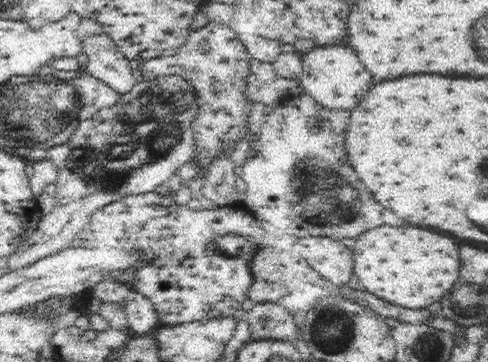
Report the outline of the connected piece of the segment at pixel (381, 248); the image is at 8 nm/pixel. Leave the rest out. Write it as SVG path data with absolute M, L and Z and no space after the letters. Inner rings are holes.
M377 227L359 235L359 239L350 246L353 254L353 289L357 292L355 285L359 279L365 291L381 297L383 301L413 309L407 313L399 311L400 315L428 313L427 305L439 301L459 277L459 245L451 237L433 229Z

